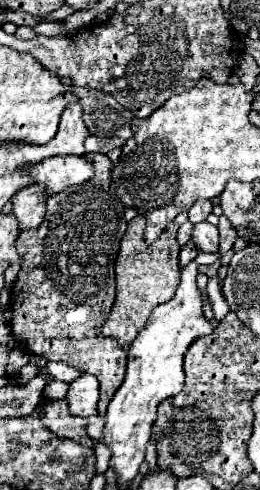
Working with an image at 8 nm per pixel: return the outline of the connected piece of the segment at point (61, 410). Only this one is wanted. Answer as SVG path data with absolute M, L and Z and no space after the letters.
M54 400L44 404L44 412L40 416L42 424L52 430L56 436L70 438L84 446L94 446L96 442L86 432L86 418L76 418L68 410L68 400Z

